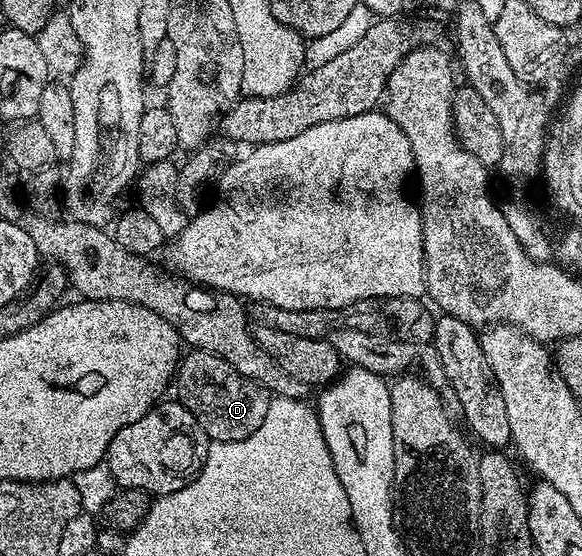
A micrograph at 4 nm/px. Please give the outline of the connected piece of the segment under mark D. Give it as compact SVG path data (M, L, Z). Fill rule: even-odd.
M190 349L181 356L176 372L177 398L196 417L200 429L204 429L207 440L215 443L244 441L264 425L264 416L268 414L271 394L259 383L253 383L248 377L236 373L228 361L216 353Z

